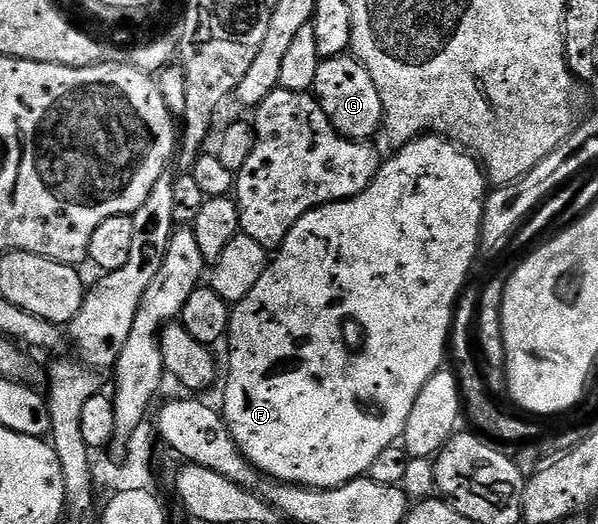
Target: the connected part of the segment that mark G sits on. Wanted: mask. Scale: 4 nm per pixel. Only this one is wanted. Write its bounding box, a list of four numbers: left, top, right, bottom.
[311,55,384,142]

